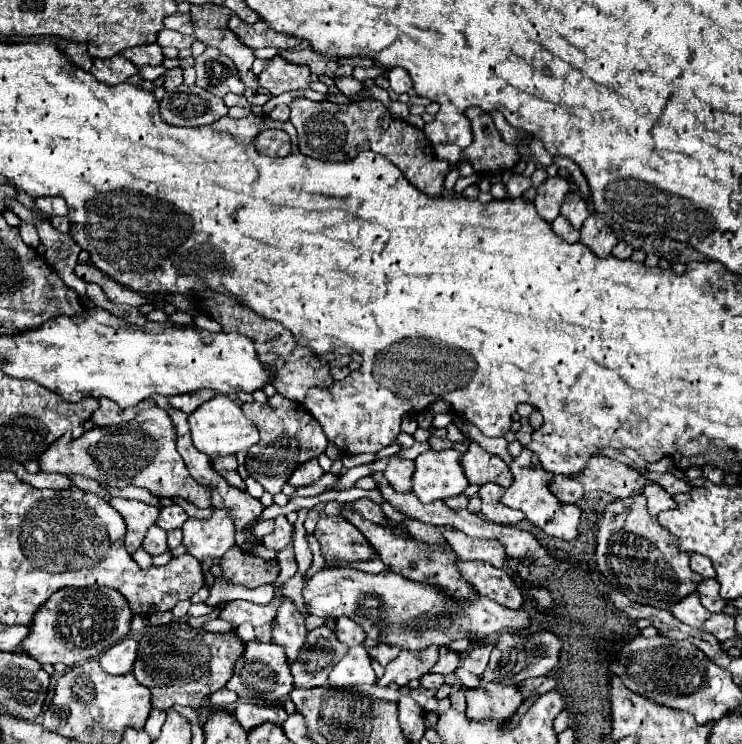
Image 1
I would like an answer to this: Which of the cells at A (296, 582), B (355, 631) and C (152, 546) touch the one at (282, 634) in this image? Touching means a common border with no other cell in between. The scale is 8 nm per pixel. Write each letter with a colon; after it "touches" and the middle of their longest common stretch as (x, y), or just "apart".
A: touches (295, 605)
B: apart
C: apart

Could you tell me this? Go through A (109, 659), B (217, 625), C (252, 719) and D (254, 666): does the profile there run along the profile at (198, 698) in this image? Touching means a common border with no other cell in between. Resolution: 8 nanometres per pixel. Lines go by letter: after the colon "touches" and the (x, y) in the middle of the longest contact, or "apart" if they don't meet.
A: touches (136, 654)
B: touches (215, 631)
C: apart
D: touches (234, 665)

